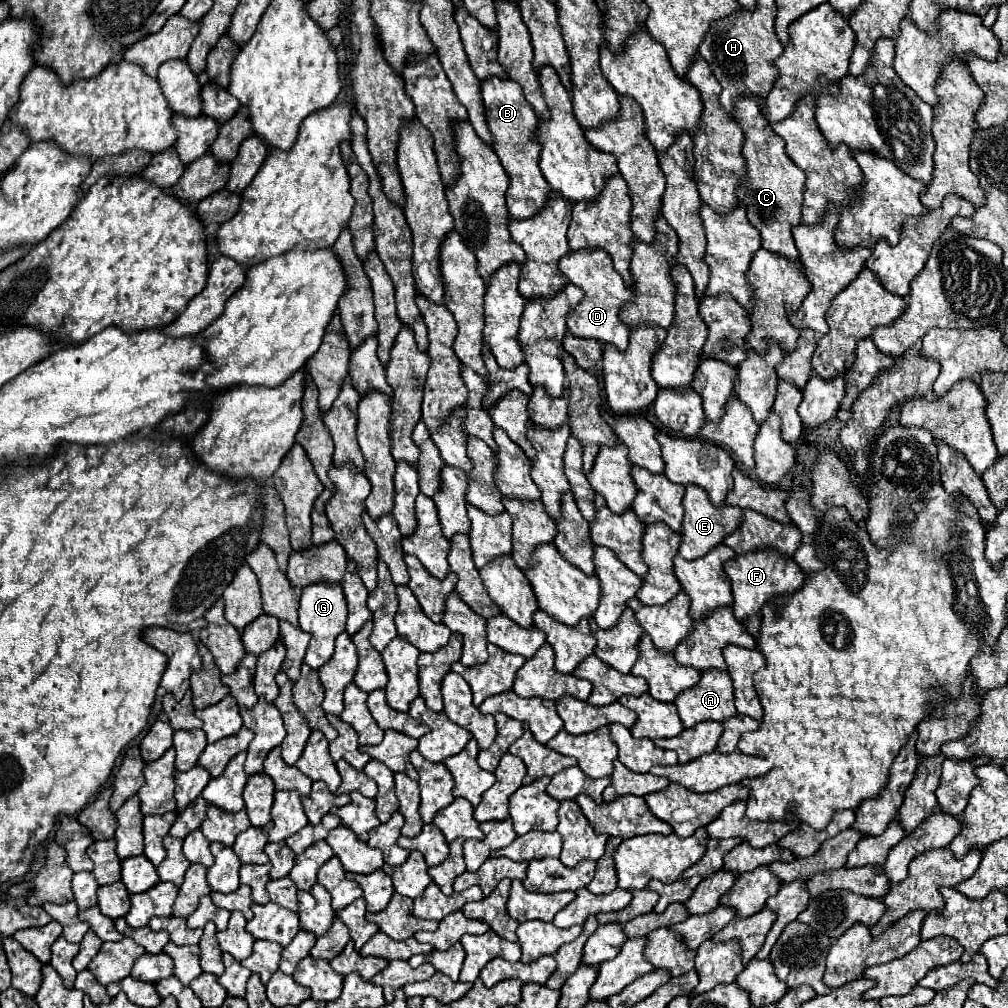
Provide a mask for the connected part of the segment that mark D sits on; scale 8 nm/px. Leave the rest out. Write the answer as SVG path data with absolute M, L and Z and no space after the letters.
M586 247L586 249L570 251L568 255L564 255L560 259L558 267L576 287L580 287L584 291L584 297L580 299L580 303L566 315L568 331L576 337L590 337L590 339L596 339L600 343L612 343L620 351L626 351L628 327L620 321L618 311L624 303L628 303L632 299L632 291L624 285L622 277L612 267L610 255L604 249Z

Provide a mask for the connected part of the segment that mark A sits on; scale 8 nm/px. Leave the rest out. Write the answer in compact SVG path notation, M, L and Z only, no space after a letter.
M706 669L700 675L700 681L684 689L676 697L674 705L684 727L694 727L700 721L722 721L730 715L736 715L732 681L728 671Z

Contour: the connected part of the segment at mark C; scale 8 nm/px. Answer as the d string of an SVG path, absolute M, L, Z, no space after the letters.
M738 95L734 99L734 119L744 131L742 157L746 161L746 177L738 185L738 201L746 207L748 221L760 231L762 247L768 251L778 251L788 259L798 261L798 251L792 237L792 227L800 223L802 193L804 193L804 173L786 155L784 139L776 135L770 123L762 115L764 99L756 95Z

